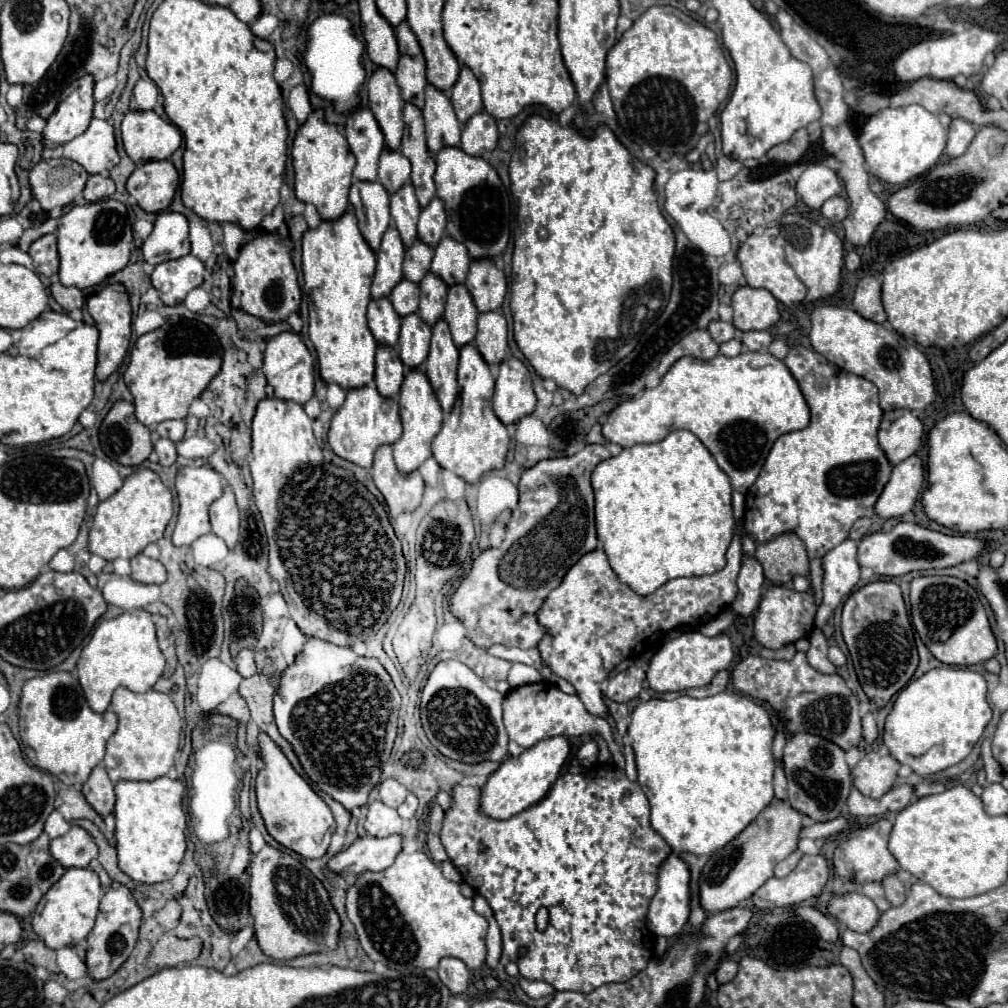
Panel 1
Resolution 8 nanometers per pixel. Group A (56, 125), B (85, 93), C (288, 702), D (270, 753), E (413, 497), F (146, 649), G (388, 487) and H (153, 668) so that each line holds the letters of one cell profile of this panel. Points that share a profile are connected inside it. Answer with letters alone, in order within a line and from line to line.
A B
C
D
E G
F H

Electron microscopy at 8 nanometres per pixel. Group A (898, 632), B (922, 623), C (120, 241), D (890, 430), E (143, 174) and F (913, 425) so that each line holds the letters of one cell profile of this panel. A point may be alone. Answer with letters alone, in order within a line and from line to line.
A
B
C
D F
E

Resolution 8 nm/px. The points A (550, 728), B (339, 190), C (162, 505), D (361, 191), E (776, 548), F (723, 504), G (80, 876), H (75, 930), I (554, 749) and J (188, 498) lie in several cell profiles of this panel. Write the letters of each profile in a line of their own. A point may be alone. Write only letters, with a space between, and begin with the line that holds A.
A
B
C
D
E
F
G H
I
J

